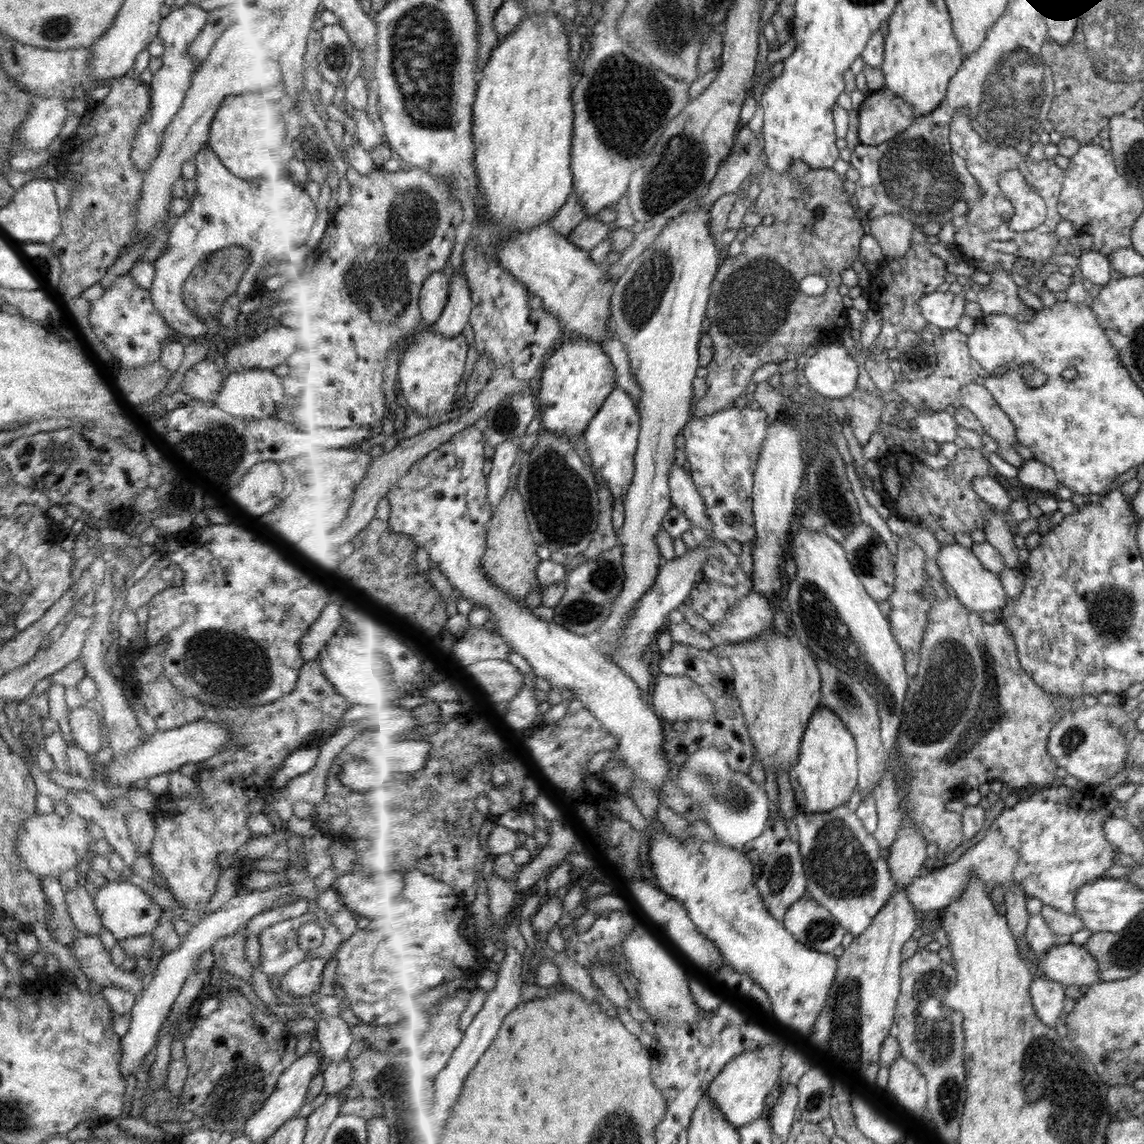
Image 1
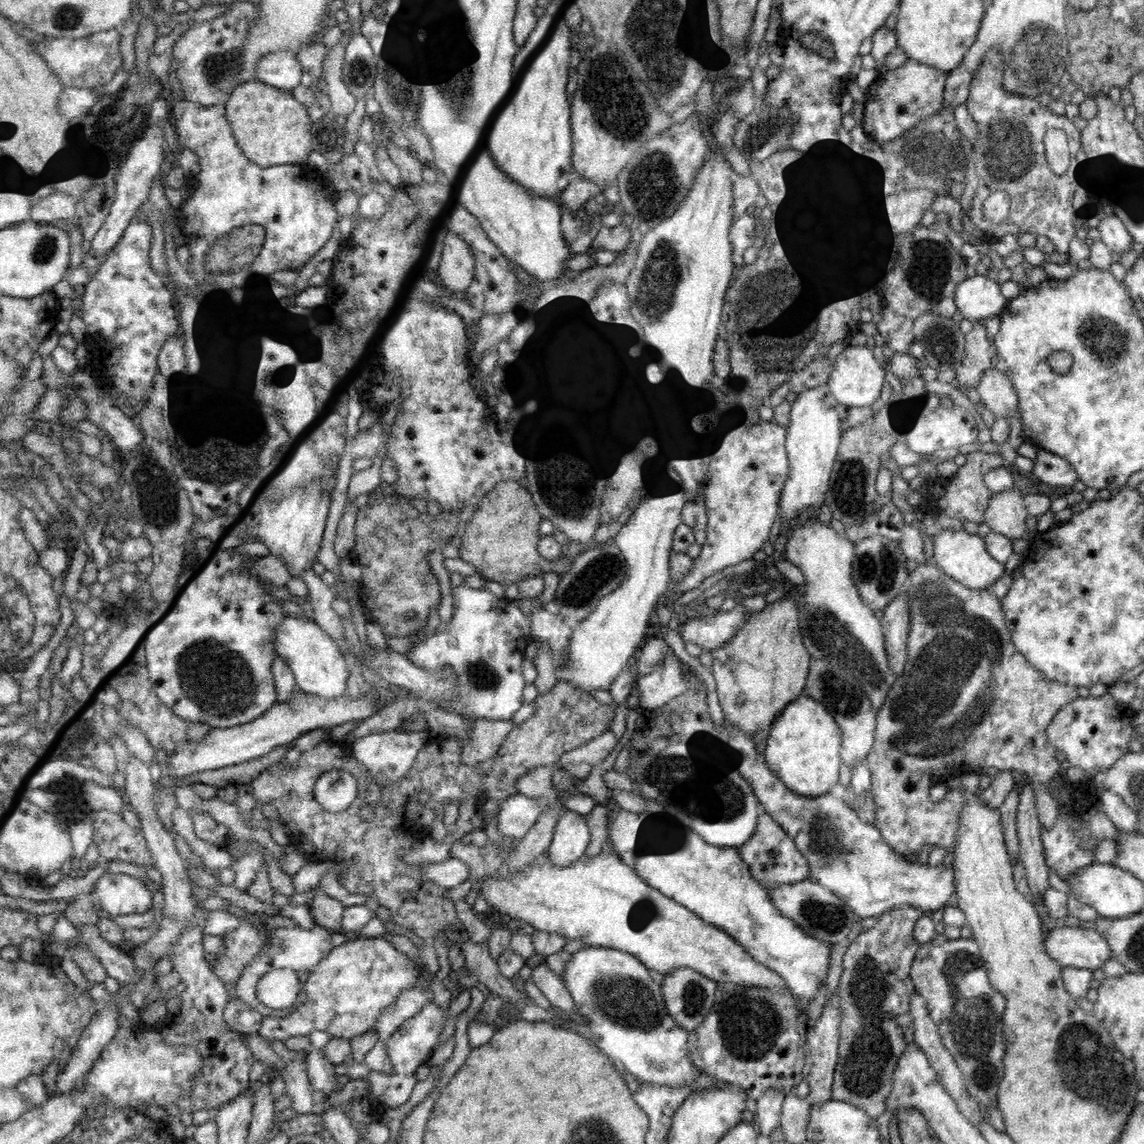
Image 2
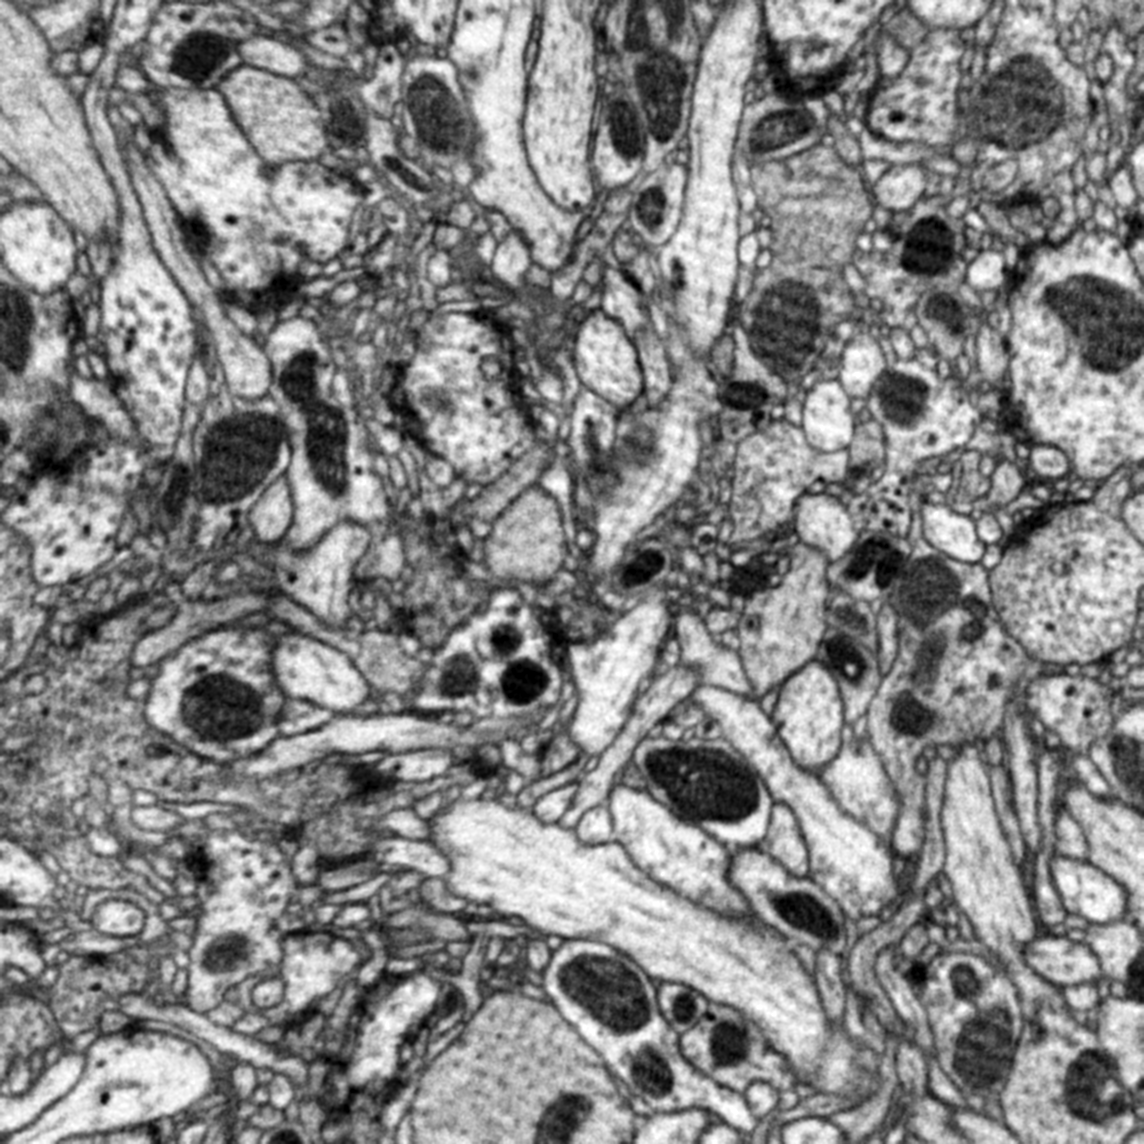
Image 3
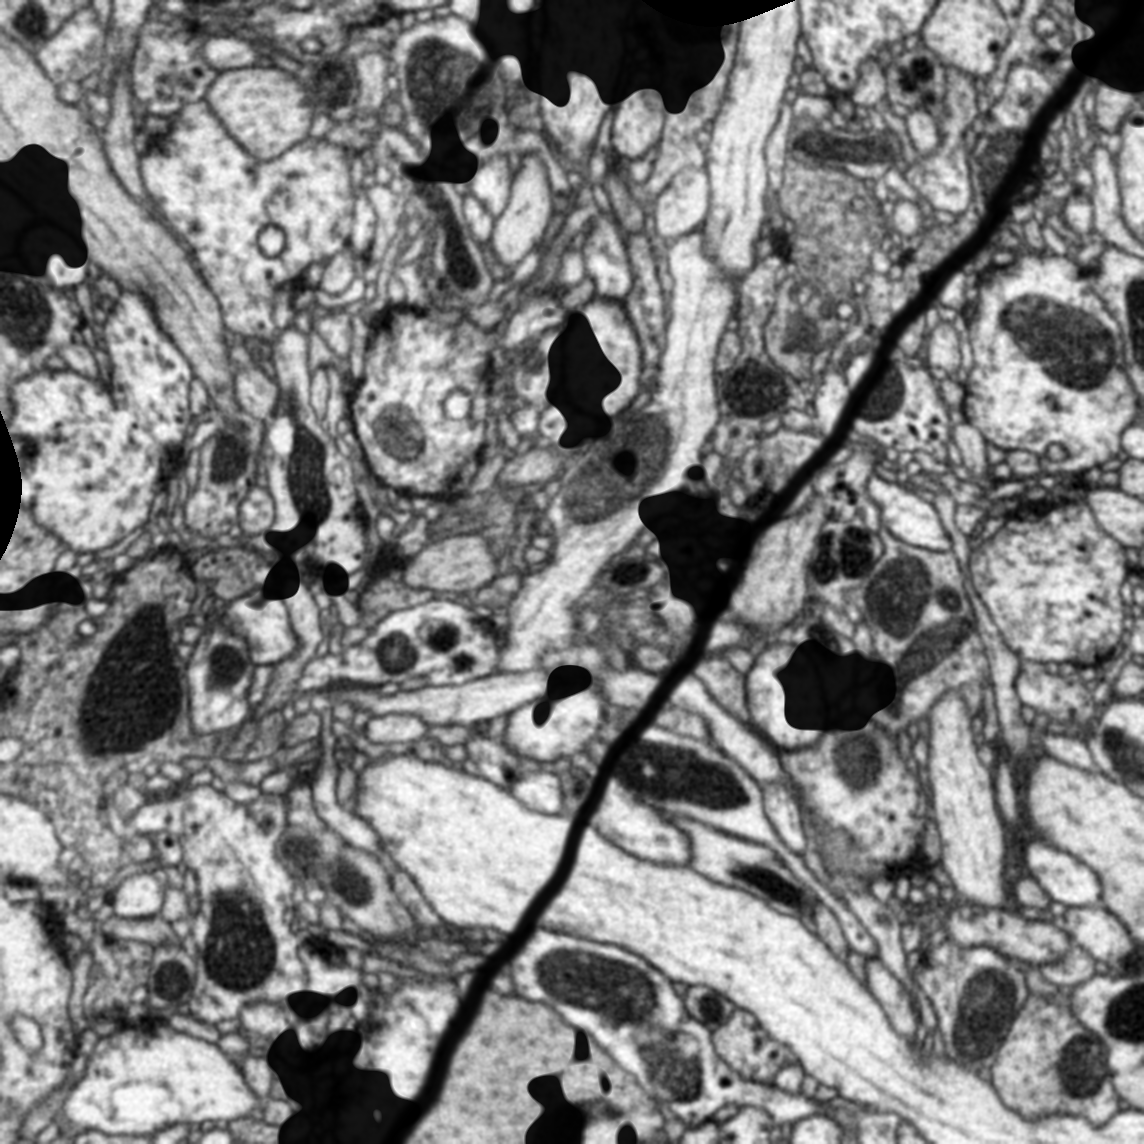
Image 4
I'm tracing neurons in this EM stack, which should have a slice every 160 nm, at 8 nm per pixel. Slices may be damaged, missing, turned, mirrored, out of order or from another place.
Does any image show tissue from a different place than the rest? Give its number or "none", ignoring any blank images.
none

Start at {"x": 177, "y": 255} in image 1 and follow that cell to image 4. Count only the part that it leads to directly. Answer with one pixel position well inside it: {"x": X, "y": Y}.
{"x": 213, "y": 194}

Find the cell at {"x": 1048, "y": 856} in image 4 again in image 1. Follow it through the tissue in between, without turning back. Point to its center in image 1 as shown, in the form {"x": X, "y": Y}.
{"x": 1106, "y": 905}

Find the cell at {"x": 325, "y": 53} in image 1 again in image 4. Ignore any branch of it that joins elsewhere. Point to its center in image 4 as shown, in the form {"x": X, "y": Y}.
{"x": 373, "y": 74}

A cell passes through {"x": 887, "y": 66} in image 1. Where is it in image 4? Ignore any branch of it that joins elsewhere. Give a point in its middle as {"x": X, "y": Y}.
{"x": 969, "y": 28}

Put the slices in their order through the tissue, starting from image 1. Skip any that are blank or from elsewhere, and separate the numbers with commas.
1, 2, 3, 4

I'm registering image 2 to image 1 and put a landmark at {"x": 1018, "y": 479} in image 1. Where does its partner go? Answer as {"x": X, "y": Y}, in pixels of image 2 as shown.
{"x": 1040, "y": 478}

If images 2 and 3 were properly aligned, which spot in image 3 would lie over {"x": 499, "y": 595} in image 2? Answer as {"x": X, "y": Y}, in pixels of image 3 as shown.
{"x": 542, "y": 598}

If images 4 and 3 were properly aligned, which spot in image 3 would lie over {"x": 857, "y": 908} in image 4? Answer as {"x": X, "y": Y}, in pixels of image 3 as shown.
{"x": 851, "y": 916}

